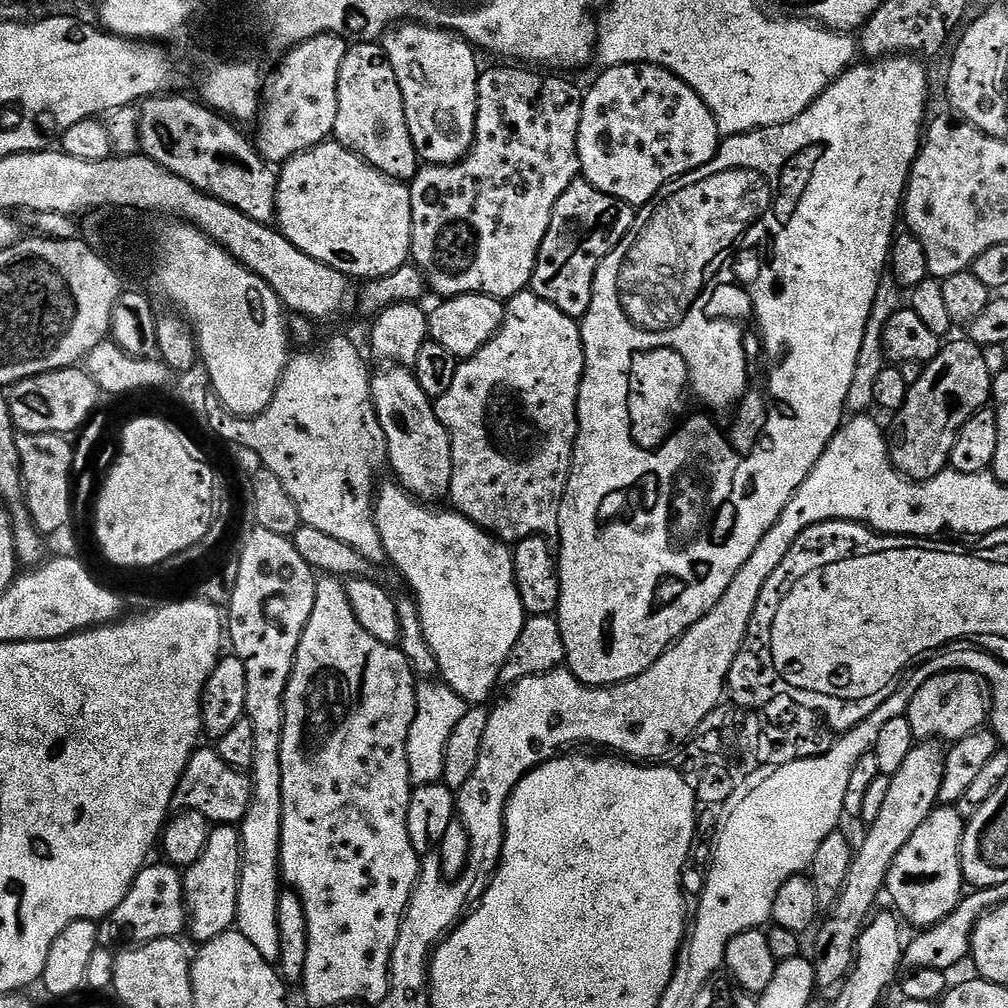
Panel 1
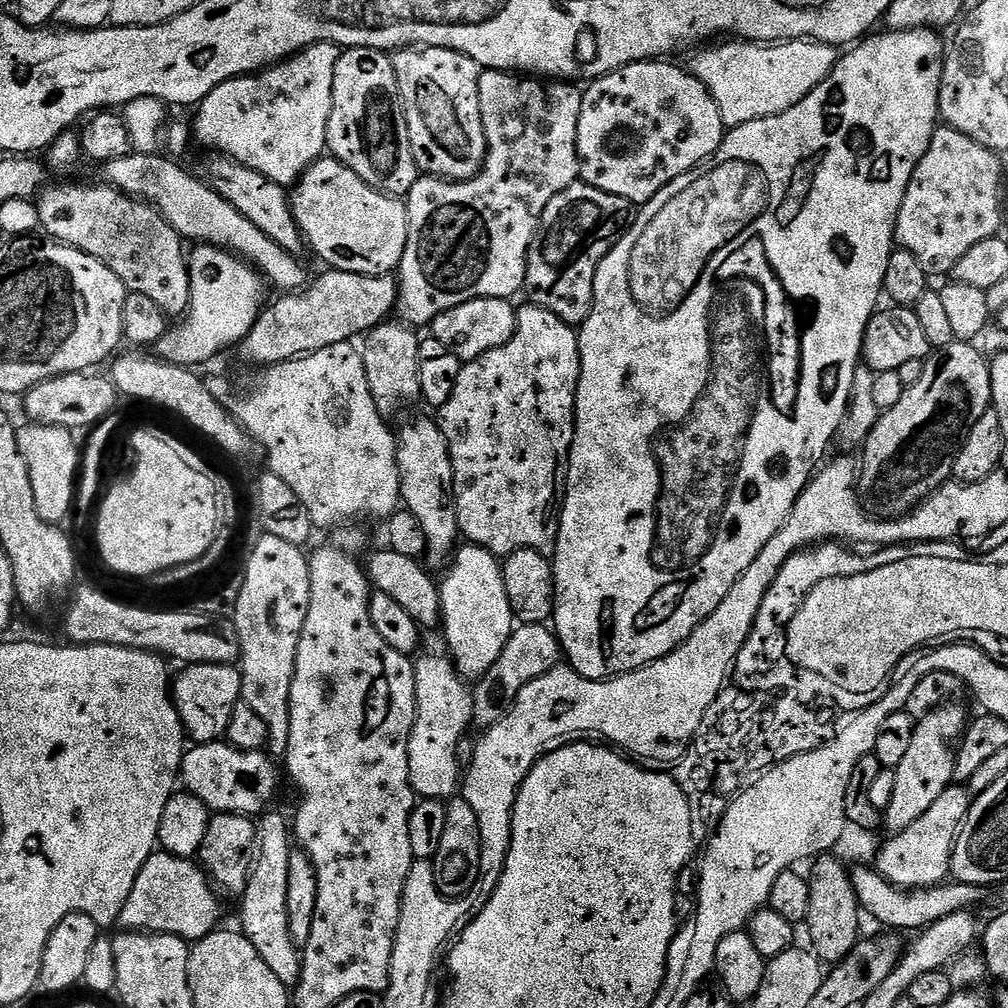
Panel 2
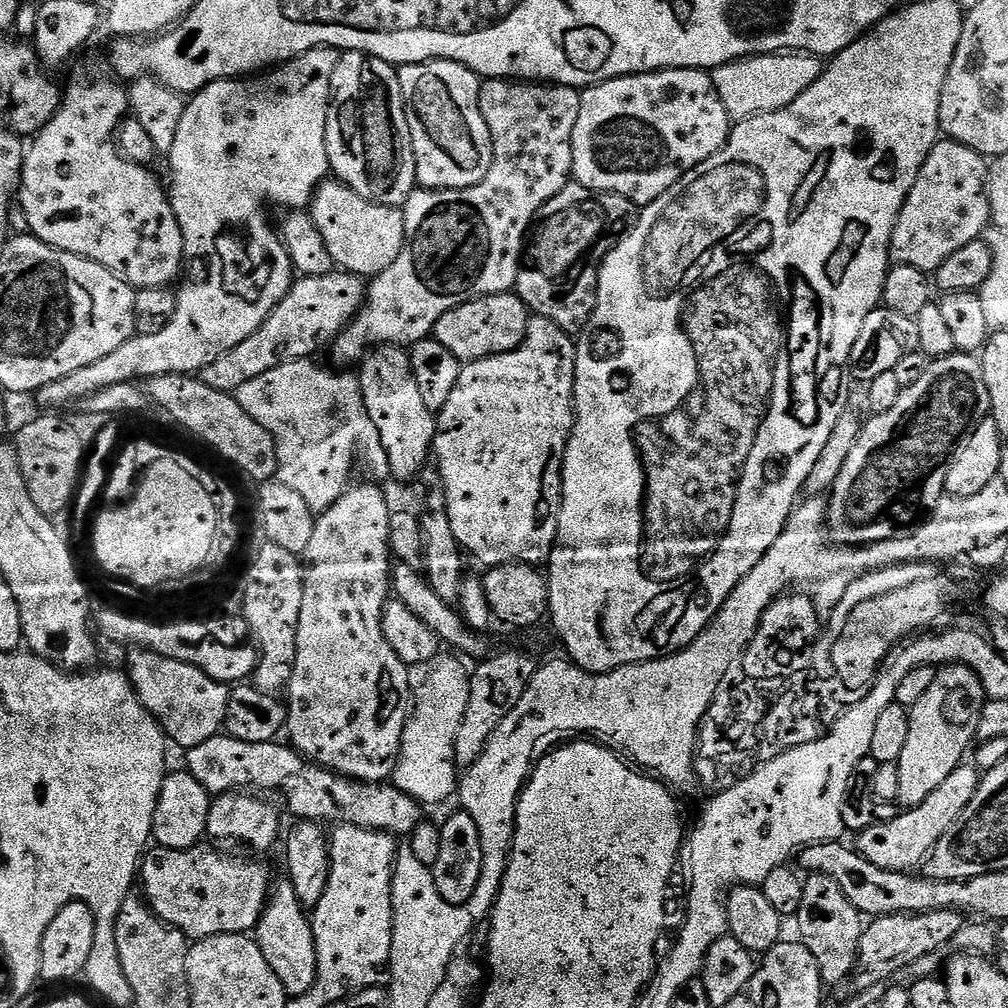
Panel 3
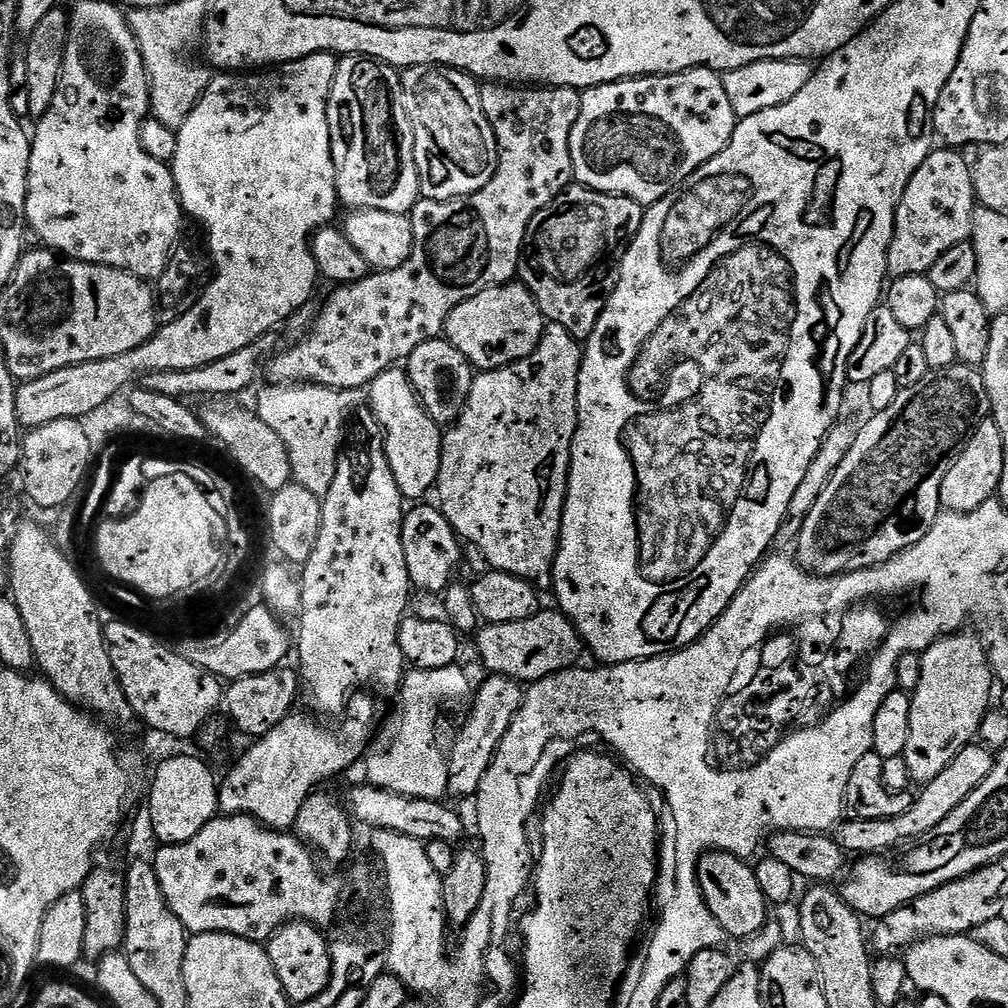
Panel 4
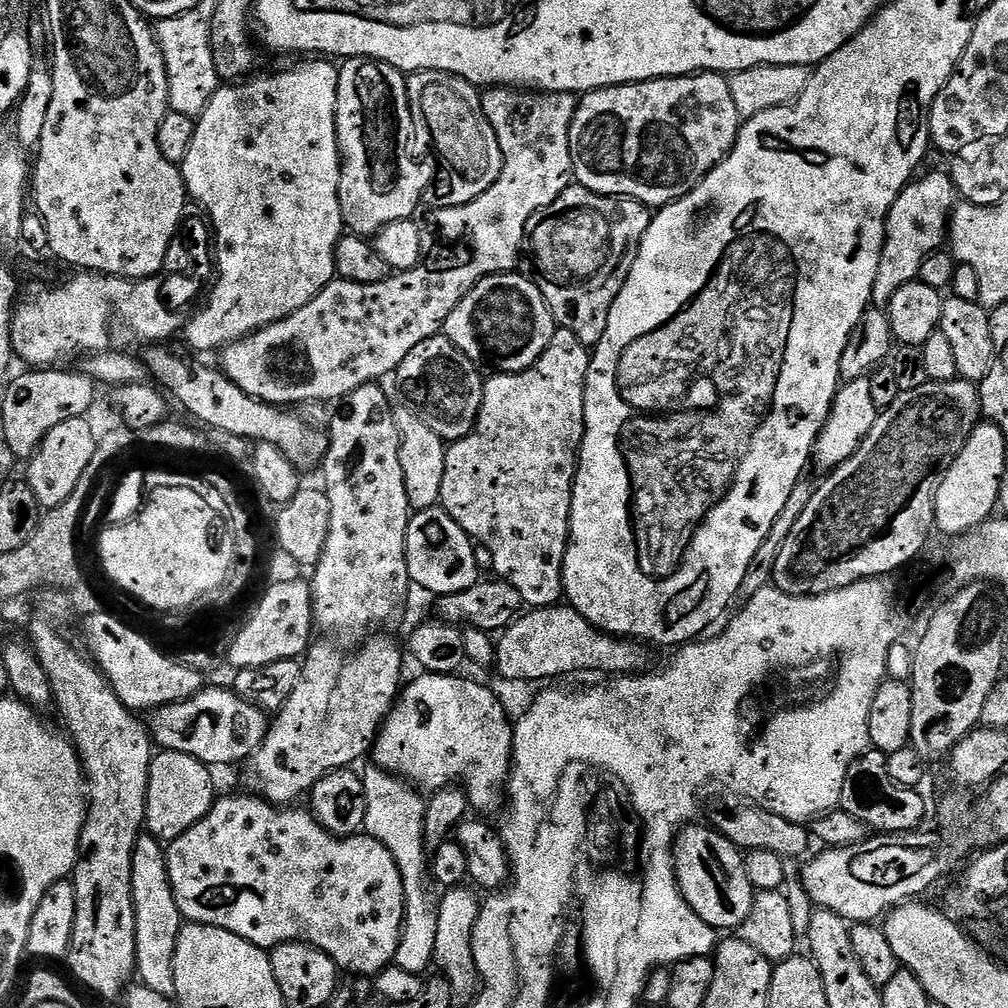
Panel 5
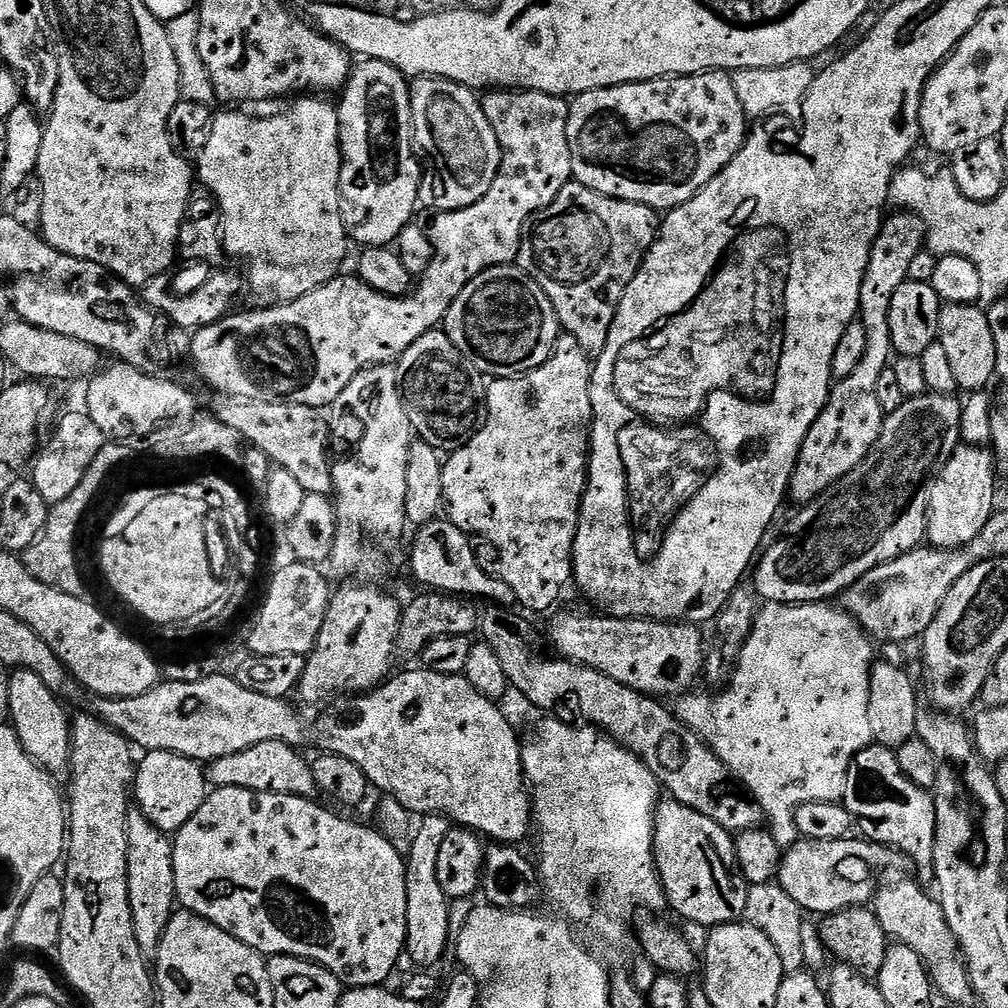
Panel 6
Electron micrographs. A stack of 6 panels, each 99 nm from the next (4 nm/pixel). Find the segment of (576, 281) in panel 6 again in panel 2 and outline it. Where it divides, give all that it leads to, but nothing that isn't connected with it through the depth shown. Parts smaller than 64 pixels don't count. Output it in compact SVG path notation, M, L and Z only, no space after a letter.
M577 182L558 194L546 206L540 228L528 251L524 288L533 304L558 314L562 322L583 324L592 313L594 278L598 266L624 237L634 219L634 205L626 198L606 194L594 186Z

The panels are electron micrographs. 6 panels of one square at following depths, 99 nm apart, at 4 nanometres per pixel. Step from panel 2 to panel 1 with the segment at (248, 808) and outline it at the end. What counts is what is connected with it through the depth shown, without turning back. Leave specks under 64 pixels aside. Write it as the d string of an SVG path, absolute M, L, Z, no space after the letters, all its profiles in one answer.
M197 747L193 752L178 782L172 803L177 809L202 814L212 826L239 825L252 801L252 781L249 773L227 764L215 747L204 747Z

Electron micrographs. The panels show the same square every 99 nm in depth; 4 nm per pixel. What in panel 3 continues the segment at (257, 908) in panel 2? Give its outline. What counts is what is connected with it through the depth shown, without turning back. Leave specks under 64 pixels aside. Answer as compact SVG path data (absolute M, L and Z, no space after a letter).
M281 879L280 885L271 889L268 903L254 929L254 939L262 950L262 958L270 962L270 970L278 974L278 982L282 982L284 993L288 997L304 996L314 986L314 978L318 978L318 950L314 946L312 921L309 913L298 902L298 894L294 894L292 881Z

